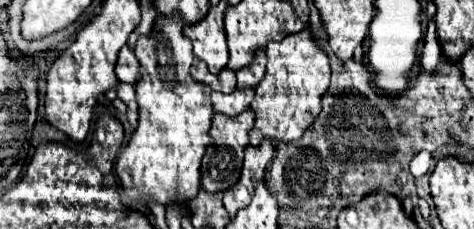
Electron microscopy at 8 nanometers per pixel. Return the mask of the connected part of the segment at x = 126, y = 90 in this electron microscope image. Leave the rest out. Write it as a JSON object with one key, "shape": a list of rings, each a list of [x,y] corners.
{"shape":[[[117,84],[117,98],[119,100],[123,100],[125,104],[127,104],[127,108],[129,110],[133,110],[133,112],[137,112],[137,100],[135,100],[135,86],[131,86],[131,84]]]}

